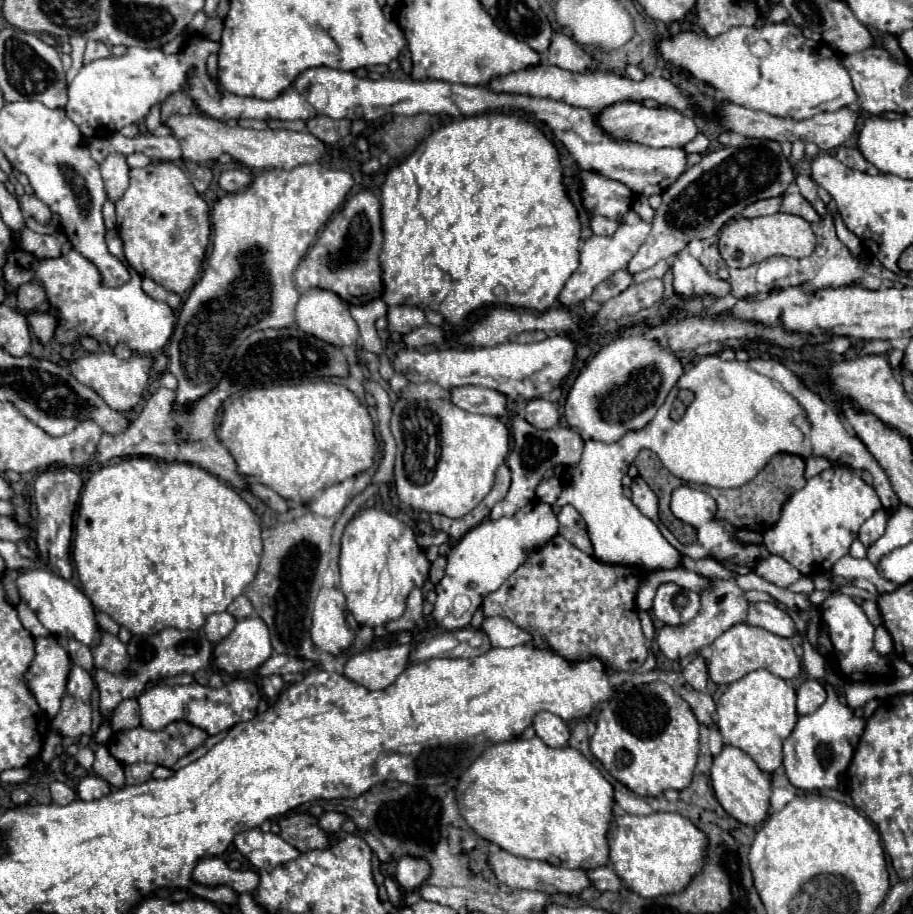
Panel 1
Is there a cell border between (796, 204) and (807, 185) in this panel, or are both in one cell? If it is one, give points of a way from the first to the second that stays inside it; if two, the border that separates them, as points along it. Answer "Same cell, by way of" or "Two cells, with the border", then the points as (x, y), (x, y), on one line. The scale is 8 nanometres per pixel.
Two cells, with the border (797, 191), (812, 205), (812, 208), (814, 208), (814, 210), (821, 216), (821, 219)

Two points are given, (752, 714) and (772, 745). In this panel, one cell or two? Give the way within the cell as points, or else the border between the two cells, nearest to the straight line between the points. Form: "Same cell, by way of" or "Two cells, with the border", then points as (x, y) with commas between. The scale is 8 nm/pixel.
Same cell, by way of (747, 720), (769, 738)

